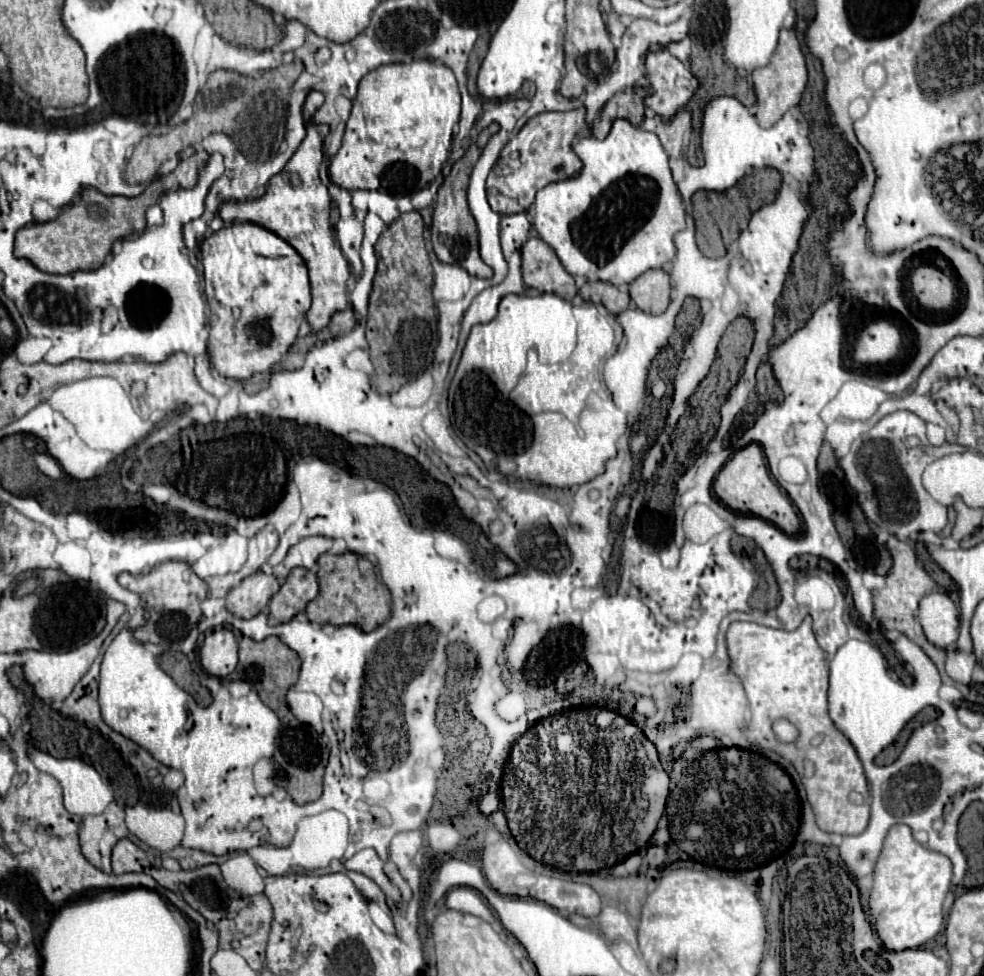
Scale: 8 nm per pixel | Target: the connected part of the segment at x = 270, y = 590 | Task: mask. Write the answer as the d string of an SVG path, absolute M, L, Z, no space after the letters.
M258 571L246 577L238 587L234 587L226 595L226 607L234 617L252 619L268 605L268 601L278 589L280 585L274 575L266 575Z

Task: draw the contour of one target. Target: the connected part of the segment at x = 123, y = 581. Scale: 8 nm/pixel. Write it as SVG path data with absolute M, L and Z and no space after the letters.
M166 561L158 567L154 567L146 575L120 575L120 585L124 585L128 591L138 593L146 603L146 623L134 631L134 637L142 643L158 643L158 645L174 645L188 637L188 633L196 627L202 611L200 605L206 599L208 587L206 583L192 571L188 563L176 563Z

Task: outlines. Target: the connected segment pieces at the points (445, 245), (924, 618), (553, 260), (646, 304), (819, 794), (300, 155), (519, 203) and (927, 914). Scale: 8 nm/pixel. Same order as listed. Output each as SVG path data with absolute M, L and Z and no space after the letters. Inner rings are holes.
M464 155L460 161L454 163L452 173L444 179L444 185L438 191L438 199L436 199L436 209L432 215L432 247L434 253L440 261L450 263L450 265L458 265L464 267L470 275L474 277L484 277L490 279L492 269L480 259L478 255L478 235L476 235L476 223L474 217L468 211L468 203L466 203L466 189L468 189L468 179L472 173L472 167L476 165L478 155Z
M940 591L926 595L920 601L918 619L924 629L926 639L930 643L934 643L936 647L948 647L948 645L956 643L960 611L948 595L944 595Z
M530 237L522 245L522 279L540 293L556 293L568 301L578 293L574 277L562 267L556 253L538 237Z
M650 269L630 283L630 299L646 313L664 313L670 303L670 279L664 269Z
M806 617L802 625L796 631L784 631L784 629L770 629L758 623L732 623L726 633L728 641L728 653L732 659L732 671L740 677L748 705L752 711L752 721L746 731L746 737L750 743L754 743L760 749L778 751L778 755L790 757L790 759L802 759L802 769L806 777L802 779L810 805L816 815L816 823L826 833L838 833L838 835L858 835L868 827L870 817L870 805L868 805L868 783L862 769L862 763L852 747L852 743L844 737L844 733L834 725L834 721L828 717L828 659L820 645L816 643L814 631L812 631L812 617ZM776 719L788 719L796 725L800 731L800 737L794 743L780 743L776 741L772 733L772 723ZM858 791L862 793L862 803L852 803L850 793Z
M310 91L304 103L304 119L306 119L306 137L286 163L282 173L270 179L268 193L260 199L246 203L224 203L220 209L220 217L226 223L232 221L252 221L256 225L266 227L276 233L284 241L288 241L304 259L310 273L312 287L312 305L306 313L306 319L314 333L324 329L330 317L348 305L348 287L346 281L350 277L350 265L340 251L340 245L334 237L330 225L330 195L326 185L322 185L318 177L318 167L322 161L322 141L328 135L328 125L314 123L312 115L322 107L324 95L320 91ZM324 131L324 135L322 135Z
M572 109L572 111L544 111L532 117L522 131L508 141L502 149L496 167L490 171L486 181L488 203L492 211L500 215L516 215L526 213L536 199L536 193L558 181L566 181L576 177L582 171L582 161L572 149L572 141L584 125L586 109Z
M894 825L874 869L874 887L868 897L870 915L884 947L890 951L916 949L942 929L942 901L950 889L952 863L946 855L920 845L906 825Z

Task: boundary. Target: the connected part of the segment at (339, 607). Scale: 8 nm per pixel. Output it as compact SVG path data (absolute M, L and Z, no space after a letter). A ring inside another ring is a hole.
M354 553L344 555L322 555L318 559L318 583L320 593L318 597L306 607L306 615L312 623L318 625L356 625L362 631L374 631L382 623L386 623L392 615L392 597L384 585L376 585L376 589L366 585L366 579L358 571L358 557Z

